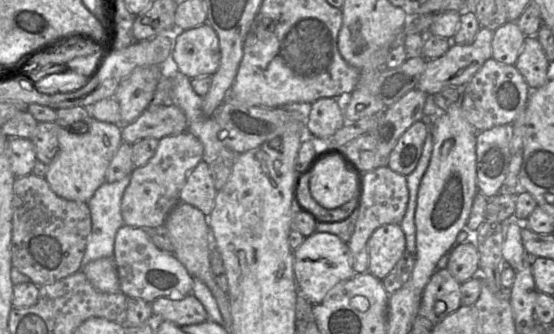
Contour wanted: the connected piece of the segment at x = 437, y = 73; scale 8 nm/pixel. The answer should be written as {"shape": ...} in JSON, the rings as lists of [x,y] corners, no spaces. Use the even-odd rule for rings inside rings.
{"shape":[[[480,27],[471,44],[460,45],[451,42],[451,46],[442,56],[427,60],[416,88],[428,95],[434,95],[448,87],[463,88],[483,64],[492,58],[493,32],[488,28]]]}

